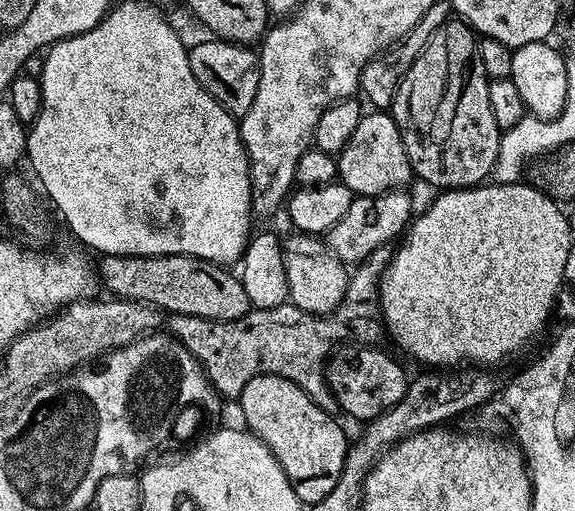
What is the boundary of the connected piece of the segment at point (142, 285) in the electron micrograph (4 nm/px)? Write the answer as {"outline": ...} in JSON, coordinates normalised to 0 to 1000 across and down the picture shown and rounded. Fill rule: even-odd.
{"outline":[[[190,497],[170,507],[172,513],[172,536],[169,528],[169,544],[179,550],[179,560],[188,568],[188,577],[198,579],[202,585],[217,591],[250,591],[254,599],[268,599],[271,607],[278,611],[289,611],[292,616],[299,614],[320,614],[322,618],[350,618],[351,622],[362,622],[372,630],[403,630],[412,626],[416,616],[428,614],[433,605],[433,593],[426,571],[419,564],[419,552],[414,542],[409,544],[400,536],[400,526],[390,524],[386,519],[372,513],[360,513],[353,505],[337,505],[327,497],[268,497],[257,505],[240,505],[238,501],[224,501],[223,497]]]}

